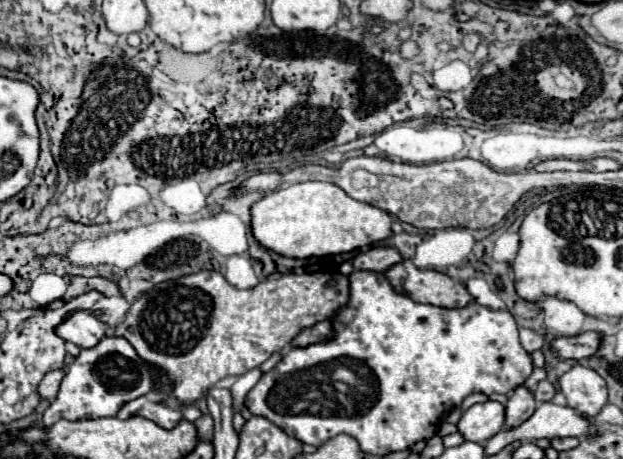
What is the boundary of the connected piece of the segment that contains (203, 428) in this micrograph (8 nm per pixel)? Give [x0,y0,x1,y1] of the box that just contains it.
[195,414,211,440]

